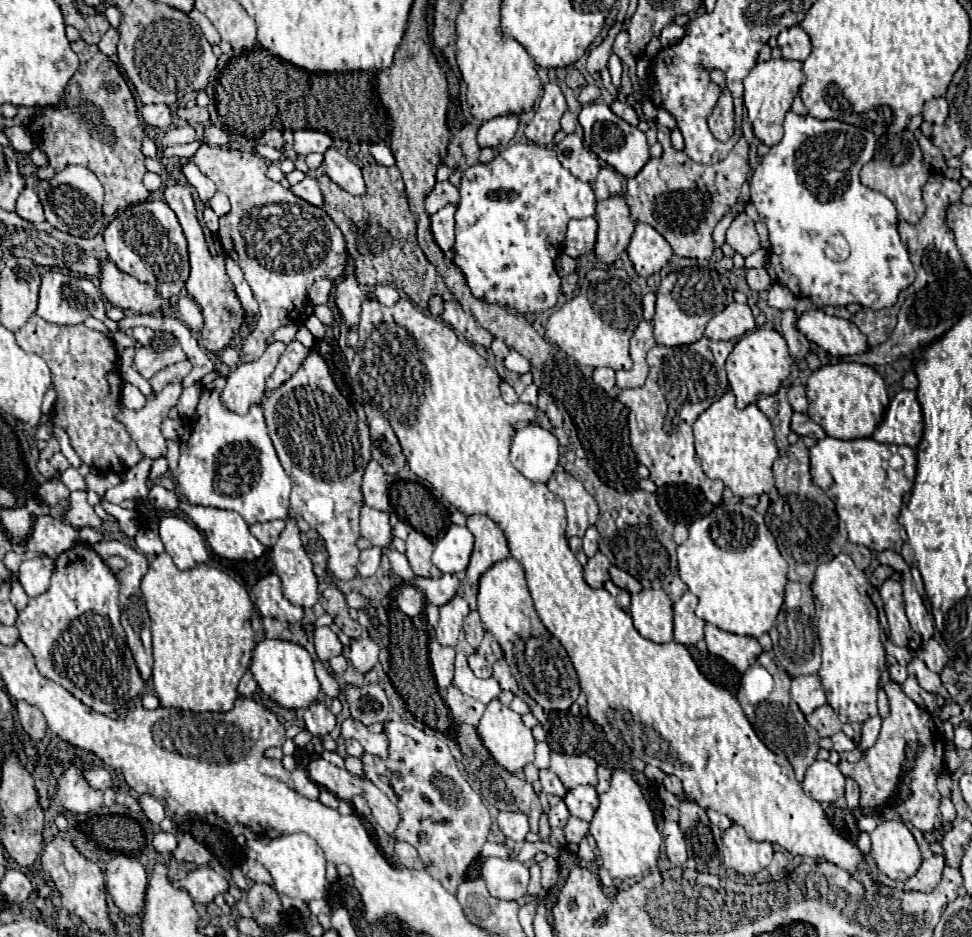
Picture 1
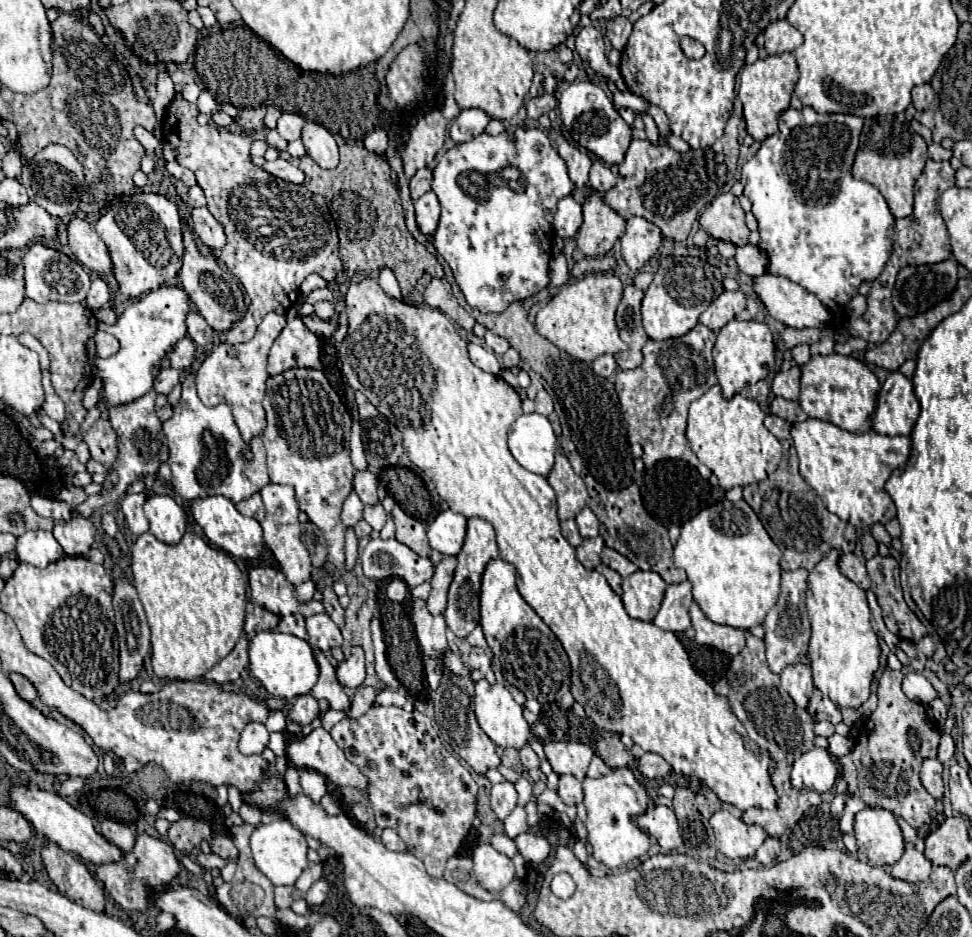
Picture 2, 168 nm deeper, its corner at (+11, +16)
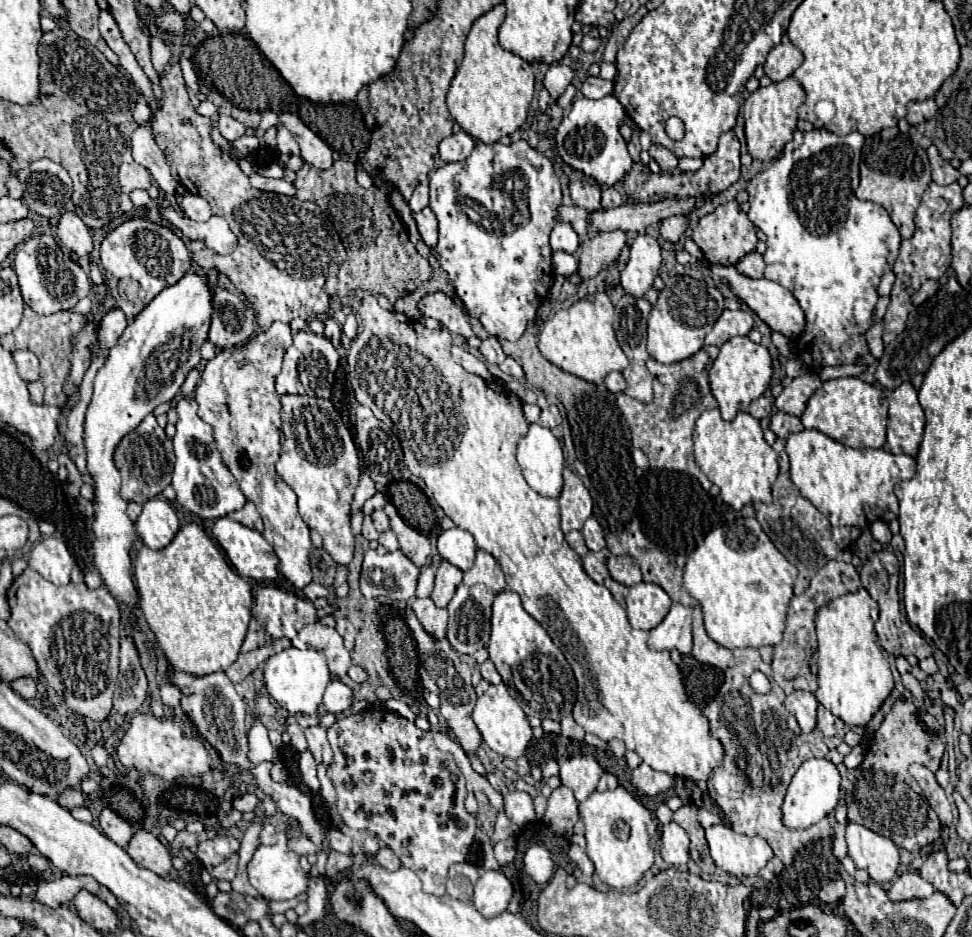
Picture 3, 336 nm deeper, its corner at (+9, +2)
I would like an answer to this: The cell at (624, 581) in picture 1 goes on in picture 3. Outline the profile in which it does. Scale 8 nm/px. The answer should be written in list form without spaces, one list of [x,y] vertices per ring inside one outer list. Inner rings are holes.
[[[611,556],[607,566],[609,566],[611,578],[625,586],[633,586],[641,582],[641,570],[631,556]]]

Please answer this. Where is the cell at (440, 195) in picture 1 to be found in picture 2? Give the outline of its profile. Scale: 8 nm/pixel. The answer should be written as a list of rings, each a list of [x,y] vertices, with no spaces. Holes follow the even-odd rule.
[[[421,168],[421,170],[417,170],[415,172],[415,176],[411,178],[411,184],[409,184],[409,188],[411,188],[411,198],[413,200],[417,200],[419,196],[423,196],[425,192],[429,192],[431,190],[431,170],[429,168]]]

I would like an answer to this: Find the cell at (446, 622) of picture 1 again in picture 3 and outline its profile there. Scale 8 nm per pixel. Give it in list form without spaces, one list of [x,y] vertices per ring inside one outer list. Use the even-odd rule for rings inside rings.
[[[443,560],[439,564],[437,574],[435,574],[435,588],[431,594],[431,600],[435,602],[435,606],[445,608],[449,604],[449,600],[455,594],[455,588],[461,582],[461,578],[463,578],[463,572],[457,566],[449,564],[447,560]]]

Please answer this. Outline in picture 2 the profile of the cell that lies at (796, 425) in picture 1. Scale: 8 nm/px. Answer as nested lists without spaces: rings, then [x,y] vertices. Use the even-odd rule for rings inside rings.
[[[779,396],[771,402],[771,412],[773,412],[775,416],[779,416],[779,418],[783,418],[783,420],[791,422],[791,424],[801,422],[801,420],[805,420],[805,418],[807,418],[807,414],[801,410],[799,402],[785,400],[785,398],[779,398]]]

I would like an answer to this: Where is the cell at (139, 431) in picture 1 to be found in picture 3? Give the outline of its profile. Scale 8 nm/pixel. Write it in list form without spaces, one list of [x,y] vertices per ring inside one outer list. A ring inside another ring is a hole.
[[[149,414],[135,430],[125,434],[121,442],[115,448],[115,466],[121,472],[123,486],[121,486],[121,498],[127,502],[145,504],[153,496],[159,496],[165,486],[171,484],[171,474],[175,466],[175,454],[173,444],[167,438],[165,430],[157,424],[155,416]]]

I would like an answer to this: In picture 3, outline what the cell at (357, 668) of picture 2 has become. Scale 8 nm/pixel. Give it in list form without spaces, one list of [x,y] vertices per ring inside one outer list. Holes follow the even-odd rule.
[[[329,684],[323,696],[323,708],[331,714],[341,714],[353,704],[353,688],[347,684]]]

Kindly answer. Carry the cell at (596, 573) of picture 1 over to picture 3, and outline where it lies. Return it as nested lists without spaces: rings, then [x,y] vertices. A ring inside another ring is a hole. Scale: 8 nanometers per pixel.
[[[599,550],[599,552],[587,552],[581,560],[583,560],[583,570],[587,572],[587,576],[591,580],[595,580],[597,584],[603,584],[603,580],[609,576],[607,572],[607,558],[609,552],[607,550]]]

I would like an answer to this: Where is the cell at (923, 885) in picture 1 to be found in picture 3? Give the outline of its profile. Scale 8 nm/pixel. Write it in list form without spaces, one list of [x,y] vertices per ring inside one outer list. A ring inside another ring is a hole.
[[[913,870],[899,874],[899,878],[895,878],[889,886],[889,898],[895,902],[911,898],[929,898],[933,892],[935,888]]]

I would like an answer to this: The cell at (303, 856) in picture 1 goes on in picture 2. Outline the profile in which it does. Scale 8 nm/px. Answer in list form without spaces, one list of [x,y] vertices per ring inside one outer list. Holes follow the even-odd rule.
[[[275,820],[261,824],[251,836],[251,852],[255,866],[263,872],[275,886],[291,886],[307,868],[307,842],[303,832],[299,832],[289,820]]]

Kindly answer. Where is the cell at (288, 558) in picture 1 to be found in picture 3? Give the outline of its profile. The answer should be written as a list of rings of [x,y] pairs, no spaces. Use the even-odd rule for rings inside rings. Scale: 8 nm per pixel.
[[[273,322],[267,332],[257,334],[245,346],[221,350],[207,362],[201,382],[195,388],[195,400],[199,404],[199,418],[213,426],[213,436],[223,454],[223,462],[265,522],[263,538],[273,546],[279,558],[279,572],[301,590],[311,582],[309,554],[313,546],[309,528],[297,512],[295,492],[275,472],[281,448],[281,404],[273,384],[275,376],[281,372],[281,360],[289,344],[289,324]]]

